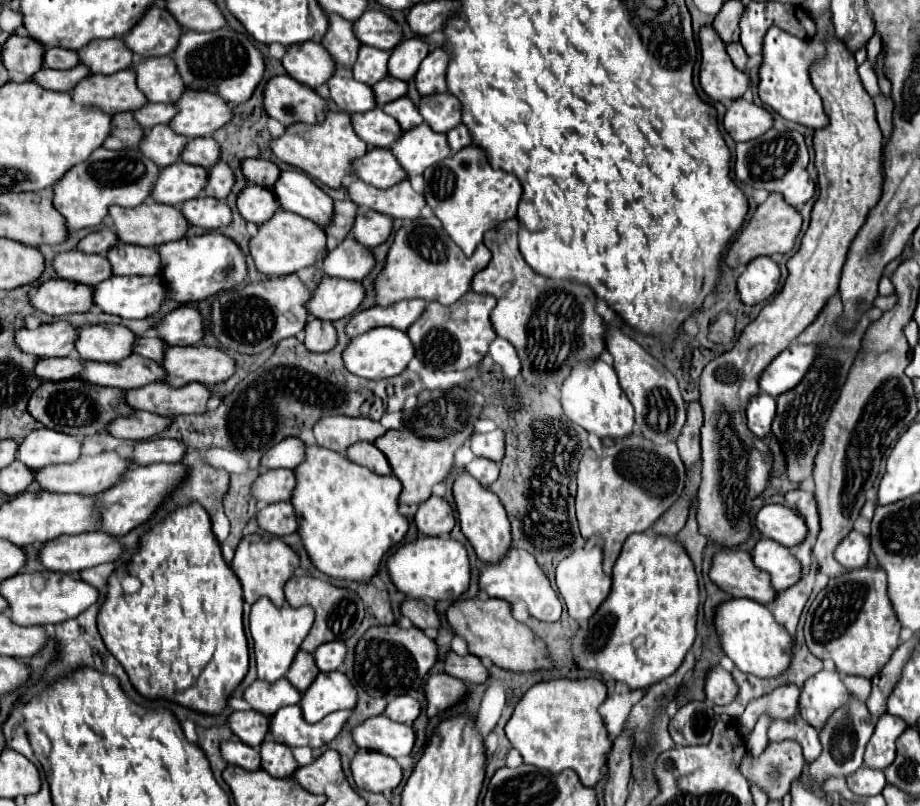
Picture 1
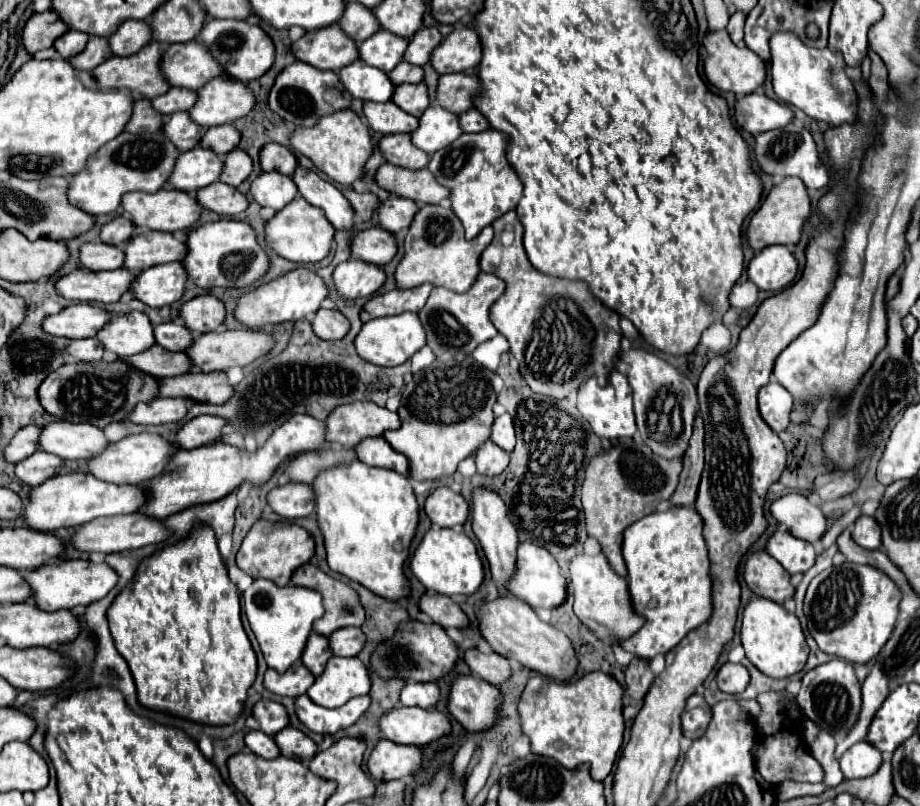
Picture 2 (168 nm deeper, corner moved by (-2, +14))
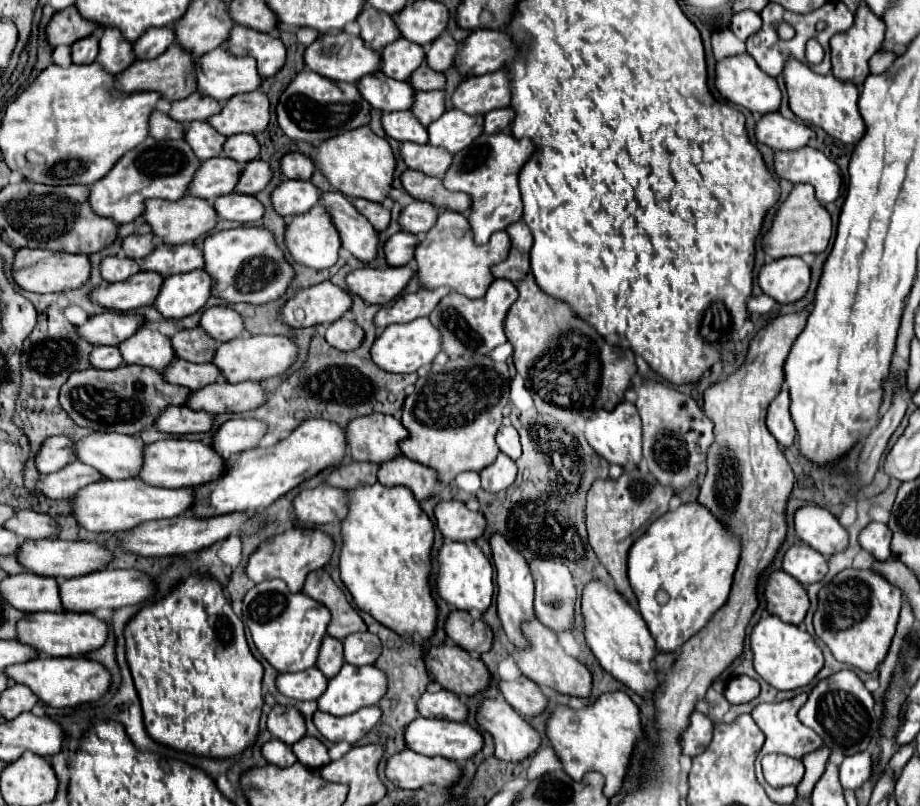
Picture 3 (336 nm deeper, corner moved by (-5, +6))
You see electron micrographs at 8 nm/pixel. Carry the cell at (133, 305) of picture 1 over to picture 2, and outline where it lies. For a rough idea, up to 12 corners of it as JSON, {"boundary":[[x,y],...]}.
{"boundary":[[182,263],[138,273],[132,295],[160,309],[182,299],[188,273]]}

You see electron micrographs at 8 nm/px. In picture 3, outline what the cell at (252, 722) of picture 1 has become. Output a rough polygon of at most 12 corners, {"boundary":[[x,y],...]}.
{"boundary":[[275,705],[267,729],[293,745],[305,735],[305,721],[295,707]]}

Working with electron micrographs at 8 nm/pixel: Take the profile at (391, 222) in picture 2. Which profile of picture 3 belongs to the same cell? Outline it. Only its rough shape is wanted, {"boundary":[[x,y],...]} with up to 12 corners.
{"boundary":[[413,201],[401,211],[397,223],[403,231],[427,233],[437,209]]}

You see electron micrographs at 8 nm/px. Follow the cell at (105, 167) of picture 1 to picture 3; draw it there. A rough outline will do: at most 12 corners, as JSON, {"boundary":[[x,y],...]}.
{"boundary":[[147,137],[89,189],[99,217],[129,223],[175,201],[199,167],[183,141]]}

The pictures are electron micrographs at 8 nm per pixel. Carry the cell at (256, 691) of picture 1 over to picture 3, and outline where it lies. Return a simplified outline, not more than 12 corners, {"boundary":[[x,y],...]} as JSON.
{"boundary":[[317,667],[281,673],[275,685],[289,699],[313,701],[327,689]]}

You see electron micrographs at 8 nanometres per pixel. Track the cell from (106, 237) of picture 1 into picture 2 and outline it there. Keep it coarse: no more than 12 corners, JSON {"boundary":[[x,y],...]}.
{"boundary":[[124,217],[102,227],[100,239],[124,245],[134,235],[134,223]]}

